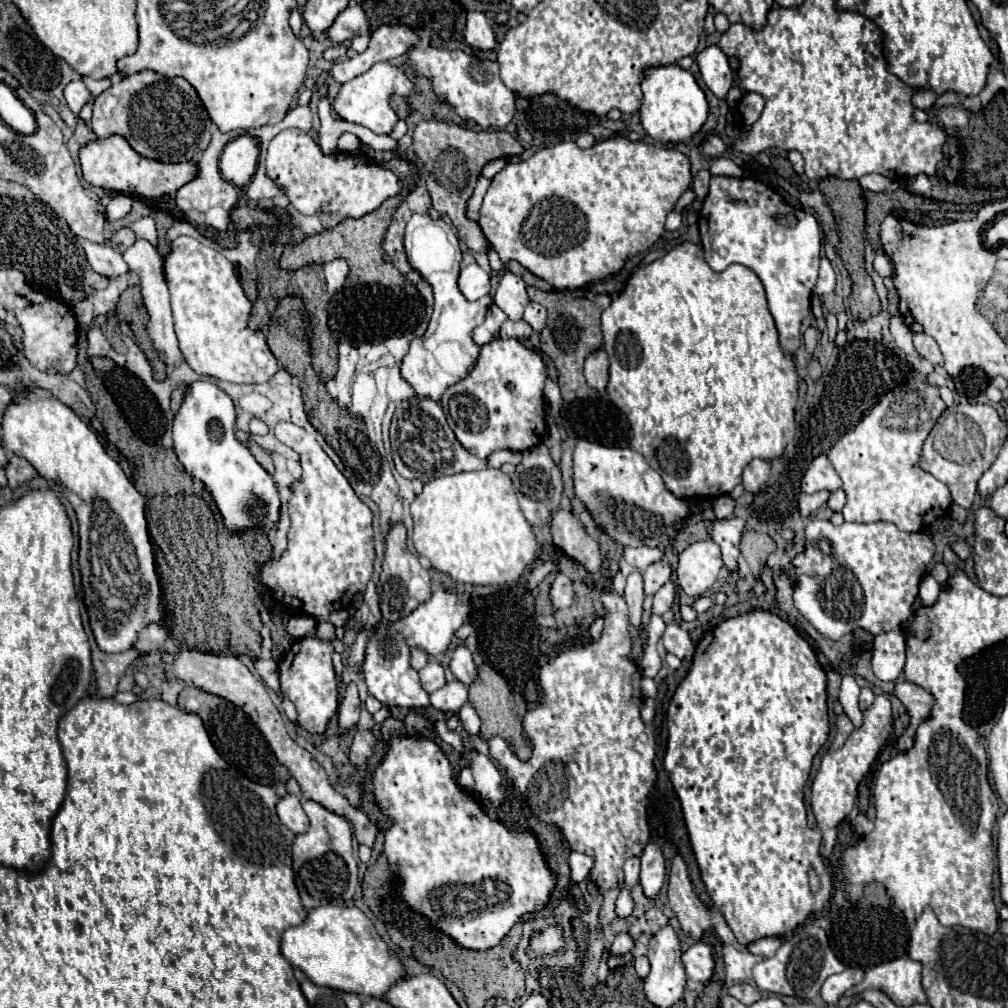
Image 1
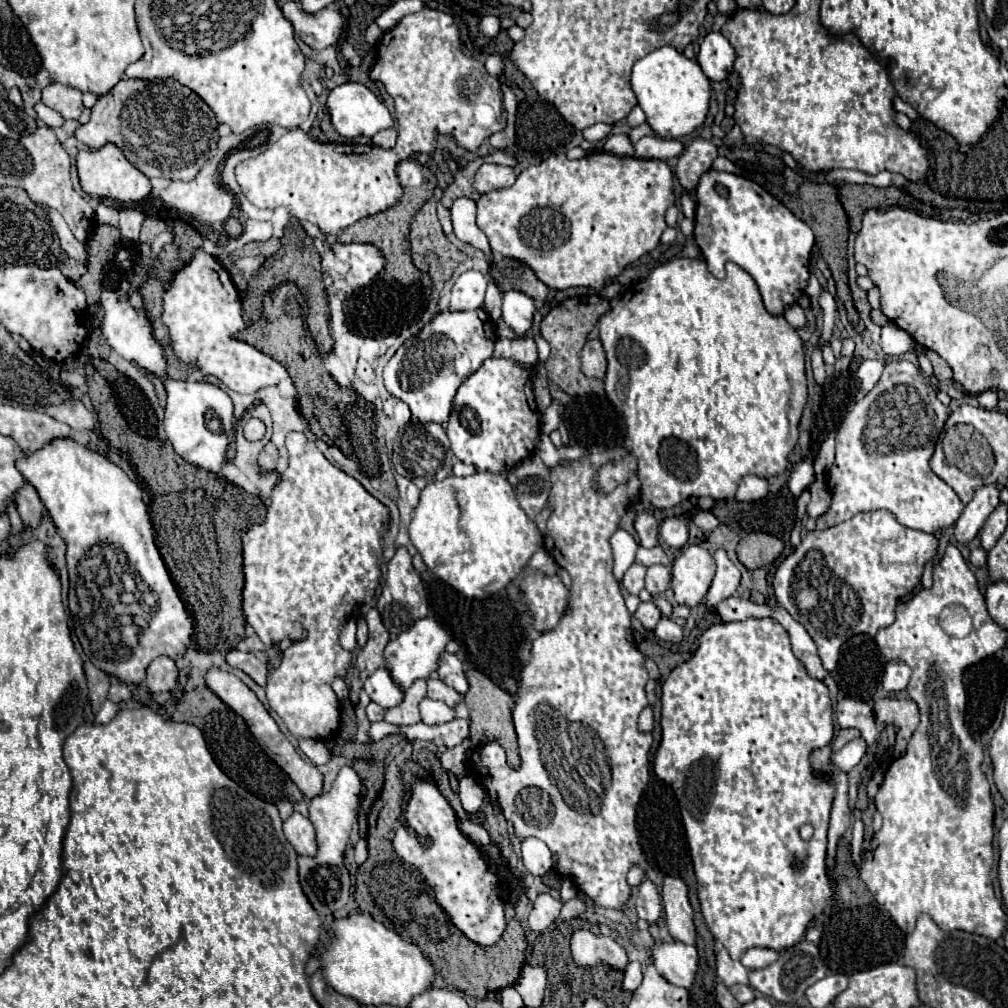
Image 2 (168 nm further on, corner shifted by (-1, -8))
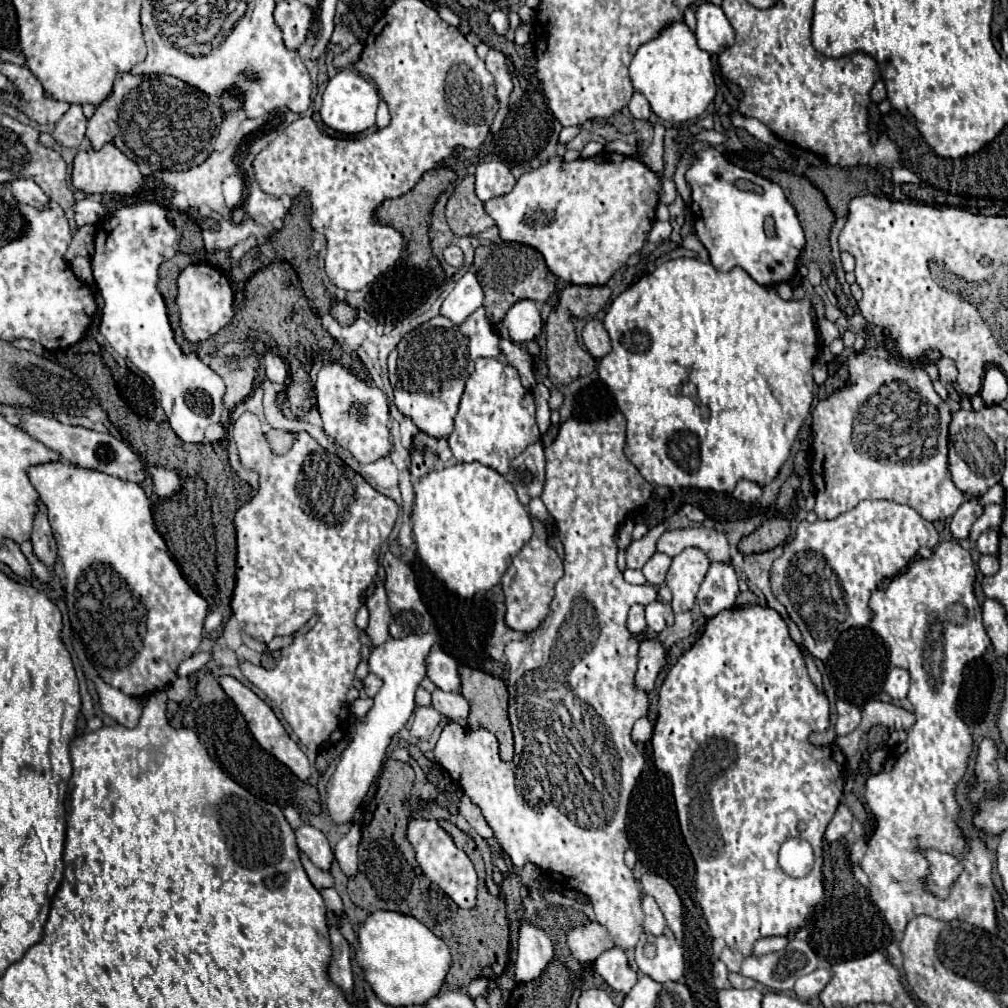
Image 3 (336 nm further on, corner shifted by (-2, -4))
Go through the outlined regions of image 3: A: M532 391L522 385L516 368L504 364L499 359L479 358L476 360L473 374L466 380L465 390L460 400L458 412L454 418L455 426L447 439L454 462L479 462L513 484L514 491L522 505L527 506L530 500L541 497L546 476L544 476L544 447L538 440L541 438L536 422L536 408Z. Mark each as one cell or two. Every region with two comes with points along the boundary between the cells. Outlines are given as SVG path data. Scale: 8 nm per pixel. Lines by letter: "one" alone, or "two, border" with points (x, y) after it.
A: two, border (537, 442), (530, 443), (516, 455), (511, 460), (504, 475)

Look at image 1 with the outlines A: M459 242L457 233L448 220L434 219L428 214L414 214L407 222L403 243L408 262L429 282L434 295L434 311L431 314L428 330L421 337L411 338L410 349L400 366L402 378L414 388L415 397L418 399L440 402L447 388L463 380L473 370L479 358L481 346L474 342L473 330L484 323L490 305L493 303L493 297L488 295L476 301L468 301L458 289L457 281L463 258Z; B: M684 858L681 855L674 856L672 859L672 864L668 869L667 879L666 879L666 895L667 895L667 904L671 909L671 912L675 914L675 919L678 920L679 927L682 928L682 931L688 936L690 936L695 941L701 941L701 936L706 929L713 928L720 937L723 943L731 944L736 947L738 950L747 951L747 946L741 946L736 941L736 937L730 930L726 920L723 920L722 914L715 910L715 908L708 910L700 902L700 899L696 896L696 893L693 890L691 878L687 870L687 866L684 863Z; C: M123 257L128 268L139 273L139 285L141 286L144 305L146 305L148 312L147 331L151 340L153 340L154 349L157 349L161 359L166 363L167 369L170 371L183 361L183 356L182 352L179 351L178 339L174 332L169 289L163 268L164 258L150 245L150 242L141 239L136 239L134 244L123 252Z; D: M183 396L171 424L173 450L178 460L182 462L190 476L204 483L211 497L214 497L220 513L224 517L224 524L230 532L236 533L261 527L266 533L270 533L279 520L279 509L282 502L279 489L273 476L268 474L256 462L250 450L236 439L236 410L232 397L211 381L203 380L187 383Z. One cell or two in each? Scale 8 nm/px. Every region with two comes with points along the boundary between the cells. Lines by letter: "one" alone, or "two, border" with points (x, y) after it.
A: one
B: one
C: one
D: one

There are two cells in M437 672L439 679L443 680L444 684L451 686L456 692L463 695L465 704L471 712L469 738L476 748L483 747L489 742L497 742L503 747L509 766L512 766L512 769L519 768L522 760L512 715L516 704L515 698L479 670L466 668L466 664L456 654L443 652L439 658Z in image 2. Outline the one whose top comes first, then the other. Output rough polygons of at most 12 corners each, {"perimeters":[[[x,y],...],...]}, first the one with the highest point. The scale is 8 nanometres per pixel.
{"perimeters":[[[443,652],[439,679],[466,694],[466,664],[456,654]],[[467,667],[463,697],[476,748],[499,743],[509,766],[522,760],[515,698]]]}

